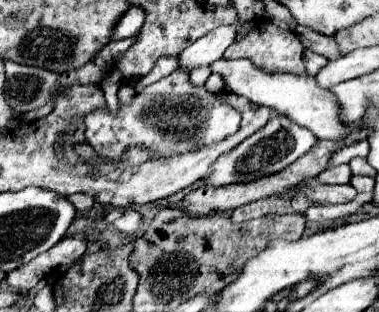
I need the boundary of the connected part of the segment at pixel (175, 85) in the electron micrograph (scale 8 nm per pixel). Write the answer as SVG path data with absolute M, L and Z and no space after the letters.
M181 70L161 78L147 86L141 94L135 94L133 102L121 104L117 116L111 116L109 108L95 110L85 116L85 136L93 150L109 160L121 158L127 146L153 148L159 156L181 154L213 142L223 140L239 130L241 116L229 104L219 100L219 94L211 94L205 88L195 88L189 76Z

